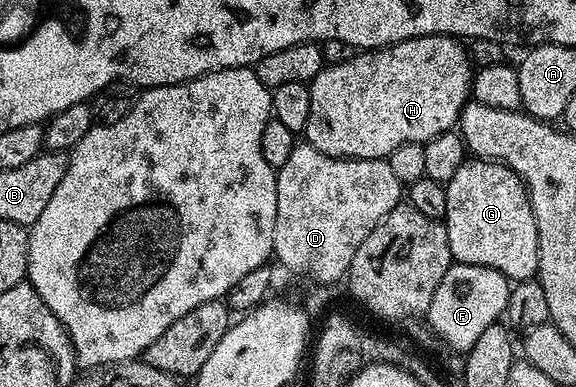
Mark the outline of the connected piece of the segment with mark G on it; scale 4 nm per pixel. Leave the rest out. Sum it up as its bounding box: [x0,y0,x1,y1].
[444,158,538,282]

